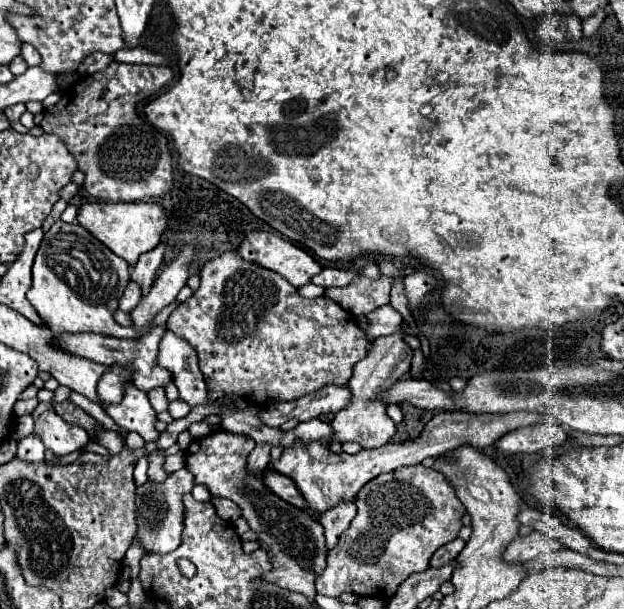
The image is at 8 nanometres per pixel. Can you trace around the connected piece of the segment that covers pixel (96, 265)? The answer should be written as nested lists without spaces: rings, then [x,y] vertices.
[[[57,220],[43,236],[33,264],[33,286],[27,300],[43,324],[55,332],[91,332],[113,338],[135,339],[137,329],[119,326],[113,320],[119,298],[129,284],[129,266],[83,226]]]

